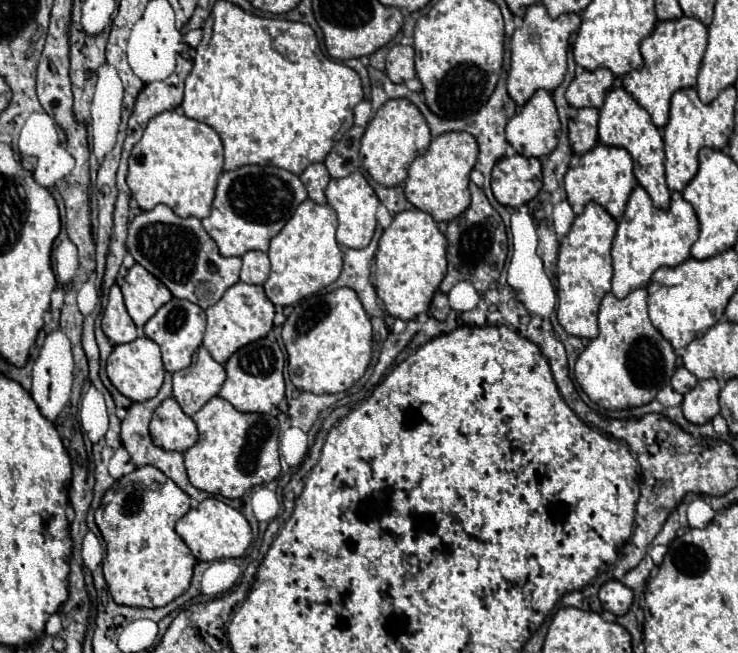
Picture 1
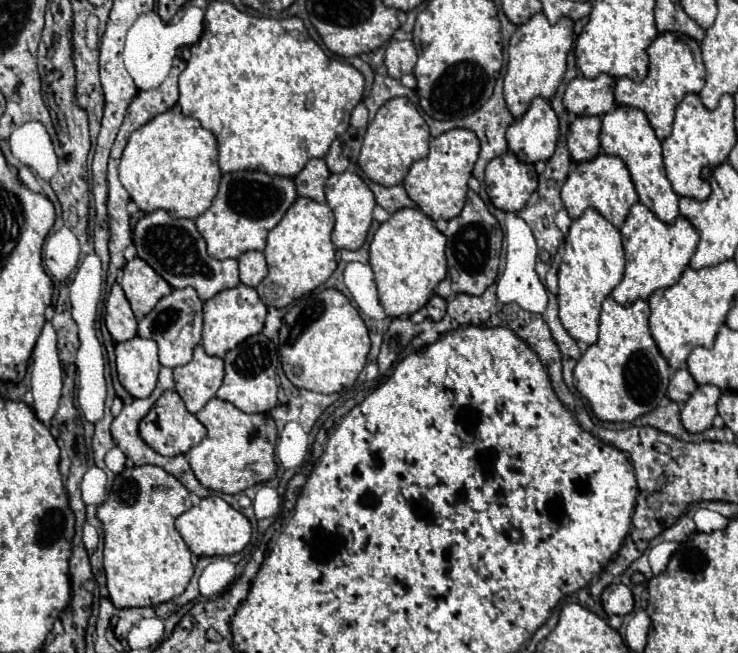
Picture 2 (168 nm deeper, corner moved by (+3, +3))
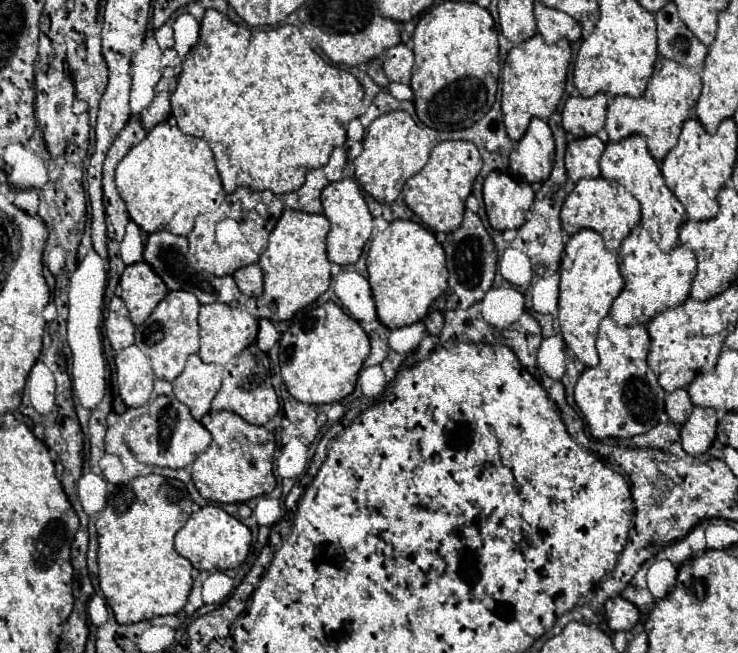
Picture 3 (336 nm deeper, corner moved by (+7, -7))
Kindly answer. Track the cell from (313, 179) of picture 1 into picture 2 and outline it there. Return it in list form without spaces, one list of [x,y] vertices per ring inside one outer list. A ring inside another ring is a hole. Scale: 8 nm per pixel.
[[[310,159],[304,165],[304,169],[294,177],[298,195],[324,203],[324,183],[326,183],[328,175],[330,175],[330,171],[328,171],[324,159]]]

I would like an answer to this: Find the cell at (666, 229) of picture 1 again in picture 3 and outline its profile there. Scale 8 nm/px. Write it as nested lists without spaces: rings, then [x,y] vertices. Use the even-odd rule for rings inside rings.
[[[638,223],[620,243],[618,261],[624,277],[624,287],[612,303],[610,315],[618,325],[648,323],[648,319],[668,307],[682,303],[690,295],[690,283],[696,275],[696,255],[684,243],[676,243],[668,251],[660,249],[650,231]]]

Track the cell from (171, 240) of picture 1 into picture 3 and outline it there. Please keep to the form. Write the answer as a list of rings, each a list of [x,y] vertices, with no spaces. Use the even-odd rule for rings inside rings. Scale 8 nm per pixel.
[[[156,231],[156,233],[150,233],[146,243],[144,243],[144,251],[142,251],[142,259],[144,263],[148,263],[154,273],[164,281],[164,285],[170,289],[170,291],[176,291],[176,289],[184,289],[184,291],[190,291],[198,297],[198,301],[204,305],[204,303],[212,303],[212,301],[222,301],[222,303],[232,303],[238,299],[240,295],[240,289],[234,281],[232,275],[224,275],[224,277],[216,277],[216,275],[210,275],[206,273],[196,257],[188,251],[188,239],[182,237],[182,235],[174,235],[170,231]]]

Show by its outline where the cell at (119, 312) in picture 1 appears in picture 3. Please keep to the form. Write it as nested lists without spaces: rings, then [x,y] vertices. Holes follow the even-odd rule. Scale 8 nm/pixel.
[[[112,297],[108,317],[106,317],[106,335],[114,349],[124,349],[134,341],[134,325],[122,297]]]

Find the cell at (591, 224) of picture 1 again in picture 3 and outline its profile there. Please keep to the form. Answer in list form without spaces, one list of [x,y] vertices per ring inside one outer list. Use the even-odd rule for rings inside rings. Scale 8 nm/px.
[[[582,227],[580,231],[570,235],[558,271],[562,277],[558,301],[560,335],[586,367],[596,367],[596,331],[600,321],[610,313],[610,305],[624,283],[618,257],[614,251],[608,251],[608,245],[604,243],[604,237],[598,231]]]

